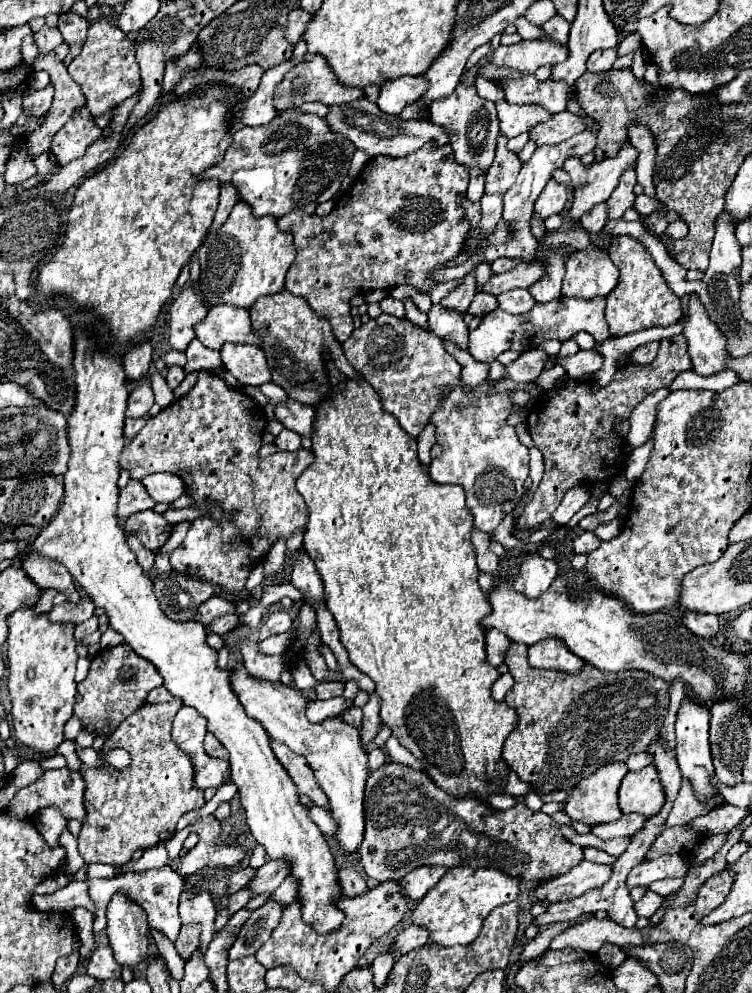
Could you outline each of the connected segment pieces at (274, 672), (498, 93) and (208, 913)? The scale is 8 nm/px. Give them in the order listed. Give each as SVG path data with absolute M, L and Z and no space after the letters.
M244 642L242 644L242 656L244 656L244 666L246 672L252 678L262 678L272 684L282 684L280 682L280 672L282 672L282 658L280 656L266 656L258 652L256 642Z
M476 76L474 86L478 90L478 96L482 96L484 100L492 100L492 102L504 100L504 88L496 80L488 80L486 76Z
M186 886L182 896L180 896L180 918L182 924L200 924L200 944L198 950L206 952L212 936L214 936L214 918L216 918L216 908L212 904L212 898L206 892L196 892L188 890L192 886Z

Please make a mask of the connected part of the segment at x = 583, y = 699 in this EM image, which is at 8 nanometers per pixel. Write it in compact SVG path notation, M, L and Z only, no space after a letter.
M512 642L506 652L506 664L514 676L514 688L506 694L504 702L518 712L518 726L504 742L502 758L520 780L538 784L542 792L560 788L574 788L582 778L594 774L598 768L612 762L626 762L630 754L646 752L658 738L662 720L668 712L668 684L648 672L600 672L586 664L580 674L564 674L554 670L538 670L528 664L528 646Z

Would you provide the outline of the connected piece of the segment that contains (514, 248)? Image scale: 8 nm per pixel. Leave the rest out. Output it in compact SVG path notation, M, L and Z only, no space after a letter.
M598 126L594 130L586 130L586 132L580 132L576 136L572 136L570 140L566 142L560 142L560 144L554 144L554 146L542 146L534 152L534 156L530 158L528 164L522 166L520 174L518 174L518 180L516 184L504 194L504 222L508 224L510 228L510 240L506 240L504 244L496 244L496 246L488 246L484 250L480 250L478 254L474 254L466 262L461 265L452 266L452 268L446 268L446 270L438 270L434 272L434 278L438 282L448 282L448 280L461 279L474 269L478 264L482 262L492 262L496 258L522 258L522 260L532 260L534 254L538 252L538 240L534 238L534 234L530 232L530 220L532 220L532 214L534 214L534 202L536 198L540 196L540 192L544 190L544 186L552 180L552 174L554 170L562 168L564 162L570 158L570 156L578 156L582 158L584 154L592 152L594 146L596 146L596 132L598 132Z

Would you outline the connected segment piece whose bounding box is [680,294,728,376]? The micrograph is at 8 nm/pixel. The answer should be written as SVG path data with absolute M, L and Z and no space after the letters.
M688 294L688 310L682 314L680 324L684 326L682 336L688 342L692 368L702 376L724 370L724 360L728 358L726 338L708 318L696 294Z

